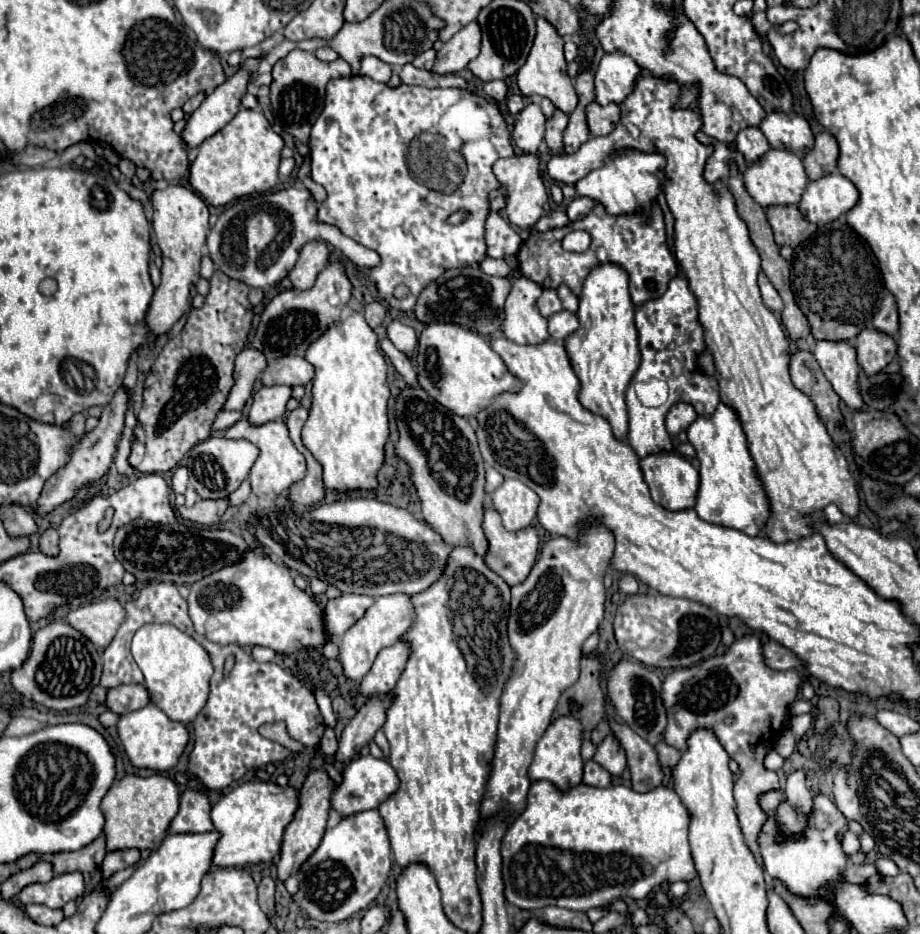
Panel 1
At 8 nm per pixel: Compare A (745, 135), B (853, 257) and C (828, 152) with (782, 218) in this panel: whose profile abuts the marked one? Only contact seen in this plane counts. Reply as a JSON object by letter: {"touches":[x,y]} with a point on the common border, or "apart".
{"A":"apart","B":{"touches":[807,238]},"C":"apart"}

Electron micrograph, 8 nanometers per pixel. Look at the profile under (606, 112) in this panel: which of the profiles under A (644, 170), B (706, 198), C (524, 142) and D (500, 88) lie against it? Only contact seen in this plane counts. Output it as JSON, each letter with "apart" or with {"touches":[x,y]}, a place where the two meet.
{"A":"apart","B":{"touches":[615,125]},"C":"apart","D":"apart"}

